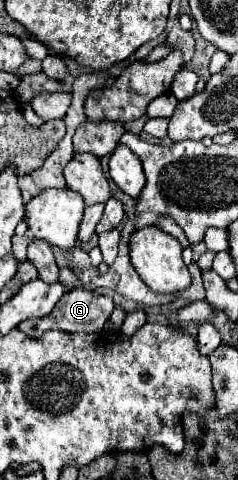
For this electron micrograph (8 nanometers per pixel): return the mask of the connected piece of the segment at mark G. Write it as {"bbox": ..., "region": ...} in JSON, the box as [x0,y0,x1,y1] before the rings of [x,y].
{"bbox":[19,287,113,339],"region":[[[73,287],[69,289],[61,299],[59,303],[55,305],[55,309],[47,315],[47,317],[41,317],[41,319],[29,319],[29,321],[23,321],[19,325],[19,329],[33,337],[33,339],[39,339],[43,333],[51,331],[51,329],[57,329],[57,331],[87,331],[87,333],[97,333],[103,329],[105,321],[109,319],[109,315],[113,313],[113,299],[107,297],[107,295],[99,295],[95,293],[93,289],[89,287]]]}

